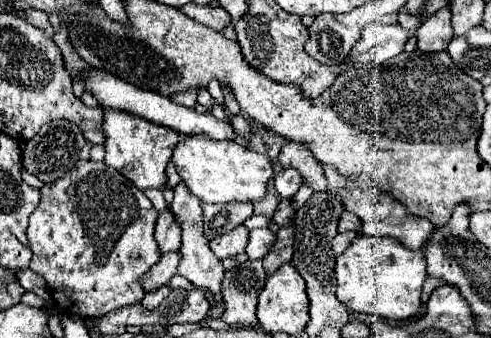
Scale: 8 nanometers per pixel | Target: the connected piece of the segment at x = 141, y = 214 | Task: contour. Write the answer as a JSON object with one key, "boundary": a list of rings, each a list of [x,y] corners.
{"boundary":[[[77,161],[65,177],[43,185],[41,189],[41,203],[31,213],[27,227],[29,247],[33,251],[29,269],[45,277],[61,313],[103,317],[113,309],[139,303],[145,295],[139,285],[139,277],[159,261],[157,243],[153,237],[157,217],[159,213],[153,209],[145,193],[127,181],[119,171],[107,167],[103,161]]]}

